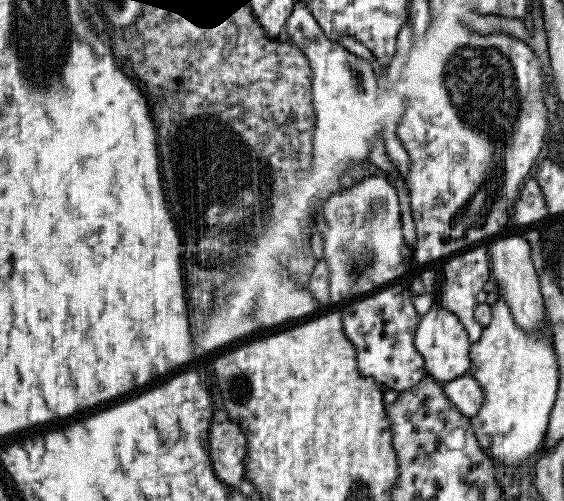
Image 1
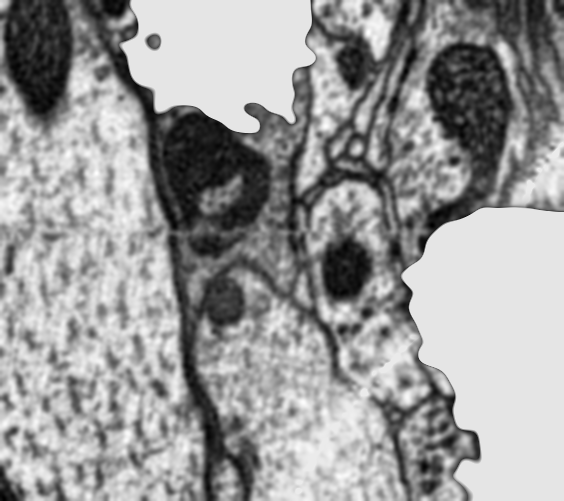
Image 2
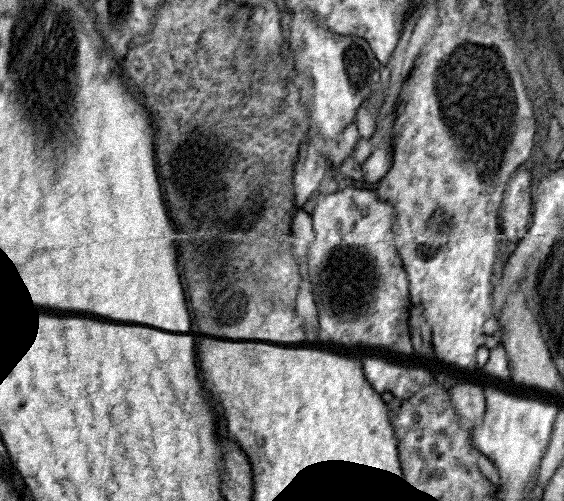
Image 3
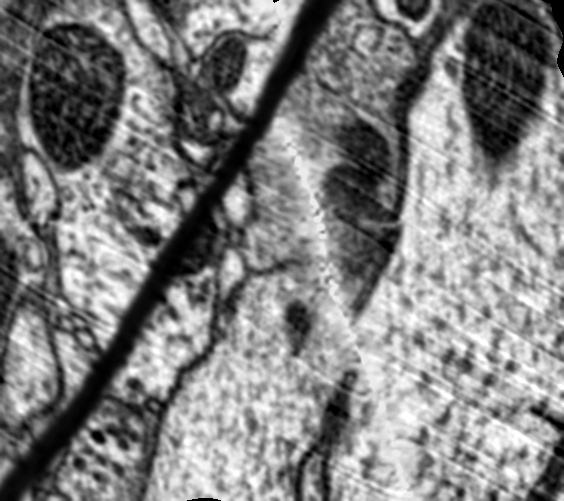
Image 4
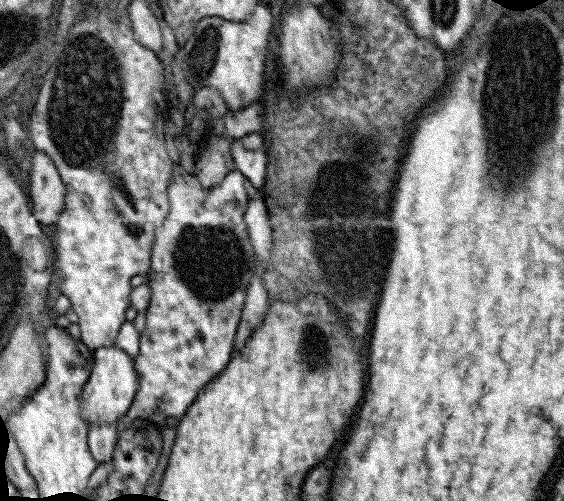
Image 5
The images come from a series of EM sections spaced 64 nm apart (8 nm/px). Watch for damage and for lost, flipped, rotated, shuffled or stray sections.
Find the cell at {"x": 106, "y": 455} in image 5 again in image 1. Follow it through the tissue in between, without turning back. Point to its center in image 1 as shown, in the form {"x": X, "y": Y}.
{"x": 465, "y": 394}

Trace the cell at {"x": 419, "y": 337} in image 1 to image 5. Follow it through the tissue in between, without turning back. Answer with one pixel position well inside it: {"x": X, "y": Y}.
{"x": 110, "y": 391}

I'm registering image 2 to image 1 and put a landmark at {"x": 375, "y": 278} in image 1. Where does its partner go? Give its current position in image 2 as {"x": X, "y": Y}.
{"x": 359, "y": 279}

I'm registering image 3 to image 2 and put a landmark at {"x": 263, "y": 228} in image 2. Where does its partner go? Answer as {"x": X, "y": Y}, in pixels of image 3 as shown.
{"x": 267, "y": 233}

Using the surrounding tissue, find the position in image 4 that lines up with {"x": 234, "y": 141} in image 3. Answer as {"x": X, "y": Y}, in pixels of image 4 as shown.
{"x": 310, "y": 120}

